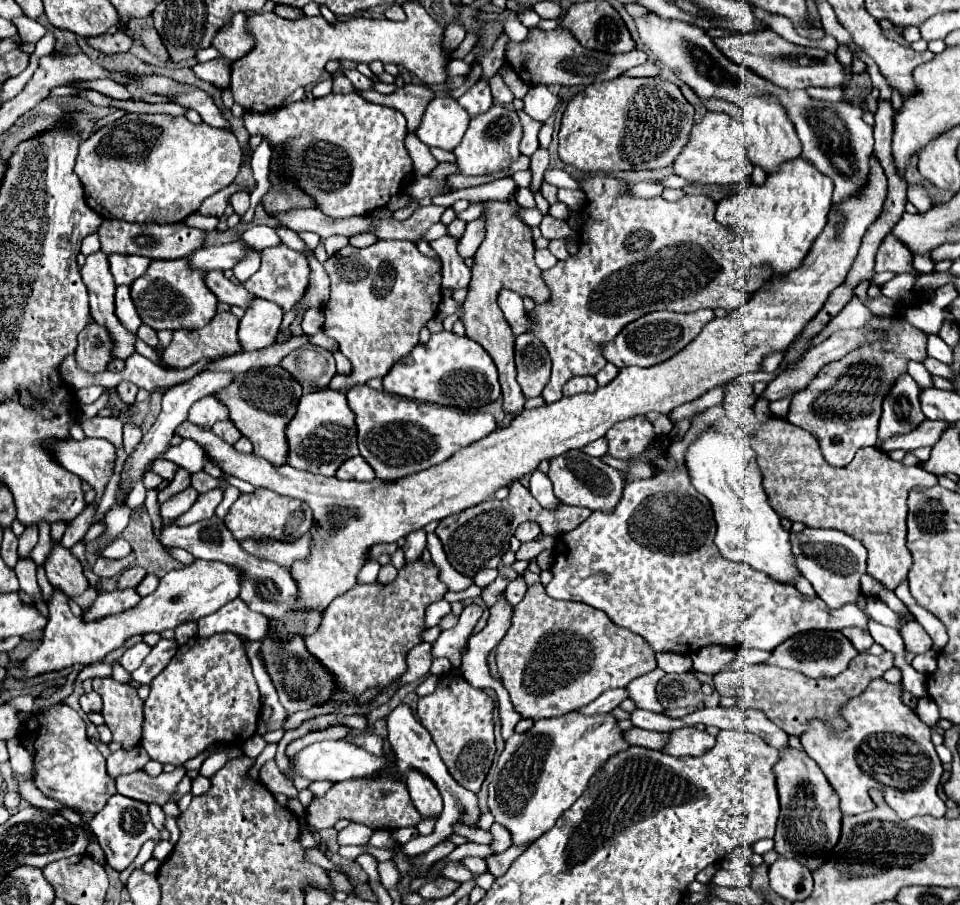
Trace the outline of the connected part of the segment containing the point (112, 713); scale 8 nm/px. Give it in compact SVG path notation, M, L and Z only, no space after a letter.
M96 677L92 679L92 687L104 701L102 717L106 719L114 741L122 743L124 749L138 745L142 737L144 701L136 695L136 689L132 685L122 685L112 677Z

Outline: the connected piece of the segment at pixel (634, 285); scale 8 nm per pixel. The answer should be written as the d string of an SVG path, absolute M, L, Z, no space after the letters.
M588 175L578 179L578 185L586 195L586 203L578 211L584 219L579 231L578 255L558 261L542 273L552 297L548 303L536 305L536 319L532 319L530 329L546 345L552 361L552 377L542 391L546 403L562 399L562 387L570 377L596 375L606 365L600 345L610 343L632 319L658 309L690 313L704 307L722 307L734 311L762 287L764 273L768 275L768 267L754 267L738 251L734 231L716 223L716 203L708 195L686 195L672 203L662 197L640 199L630 193L630 183L608 175Z

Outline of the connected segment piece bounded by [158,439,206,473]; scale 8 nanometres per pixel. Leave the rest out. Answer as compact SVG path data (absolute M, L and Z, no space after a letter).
M184 439L180 445L172 447L168 453L160 455L158 459L168 459L168 461L174 461L178 463L180 467L184 467L188 473L198 473L202 471L202 465L206 461L206 455L204 451L198 447L198 443L190 441L190 439Z

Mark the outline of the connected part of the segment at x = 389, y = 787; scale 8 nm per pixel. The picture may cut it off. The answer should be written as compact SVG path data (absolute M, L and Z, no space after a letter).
M384 775L378 779L352 779L336 783L324 797L316 797L306 809L306 823L312 833L332 827L338 819L362 823L372 829L394 831L400 827L416 827L420 821L420 813L412 807L406 785L394 775Z

